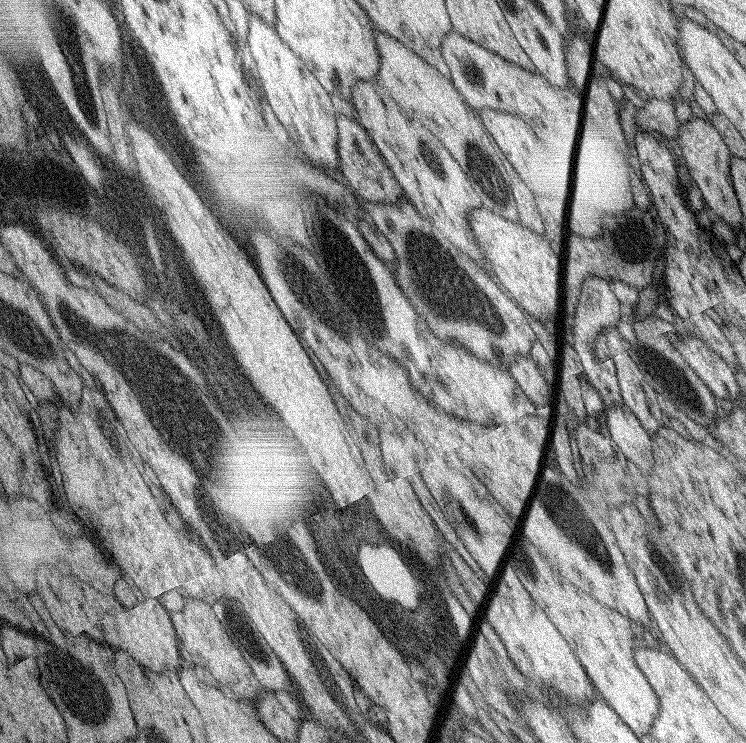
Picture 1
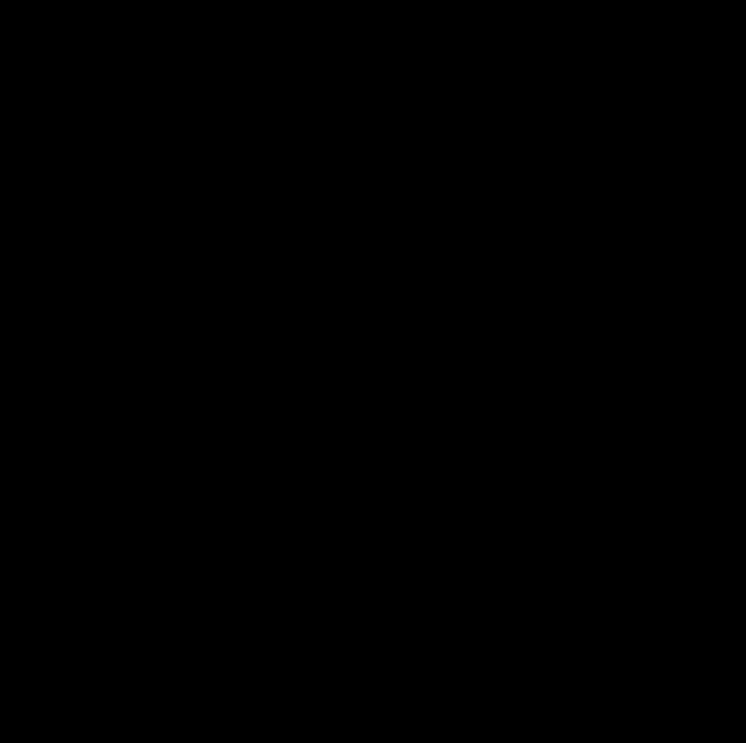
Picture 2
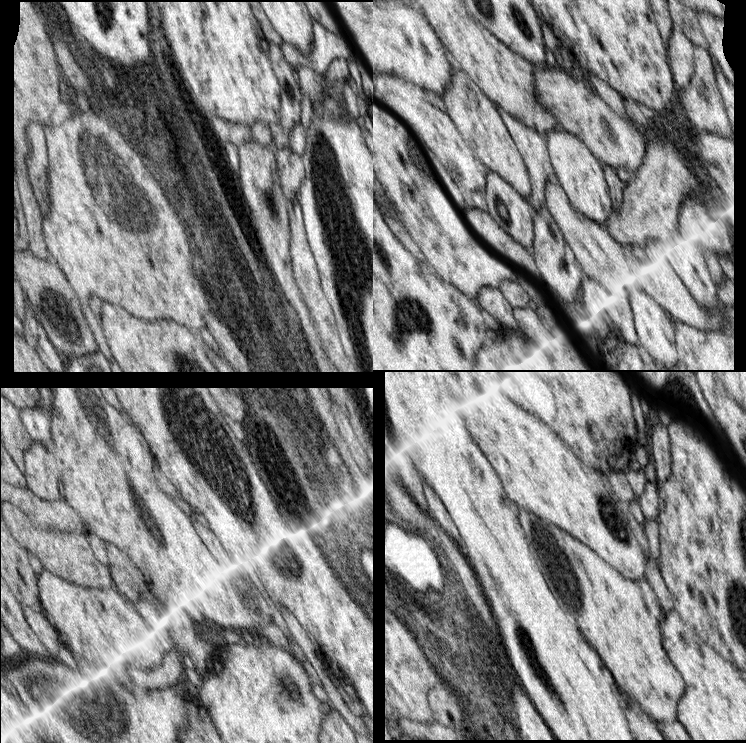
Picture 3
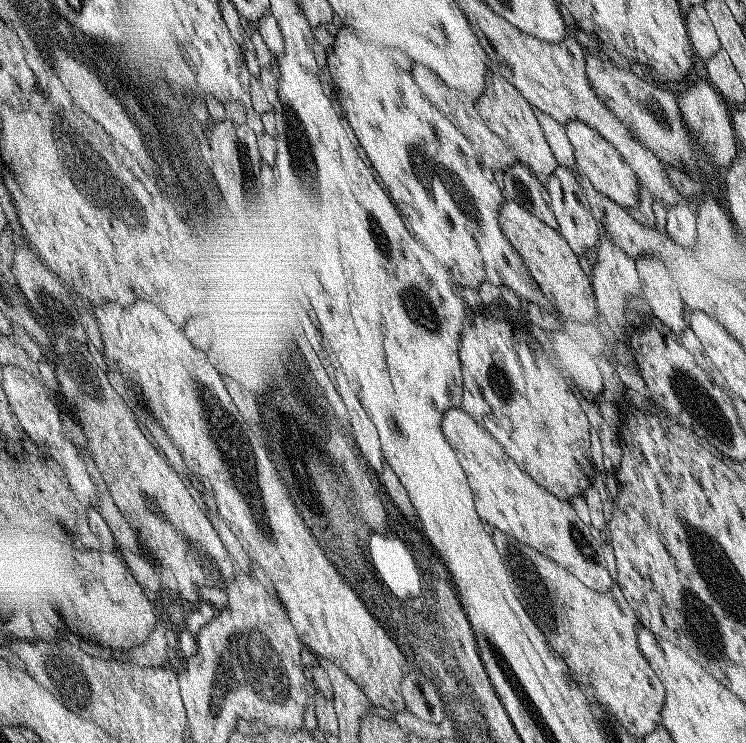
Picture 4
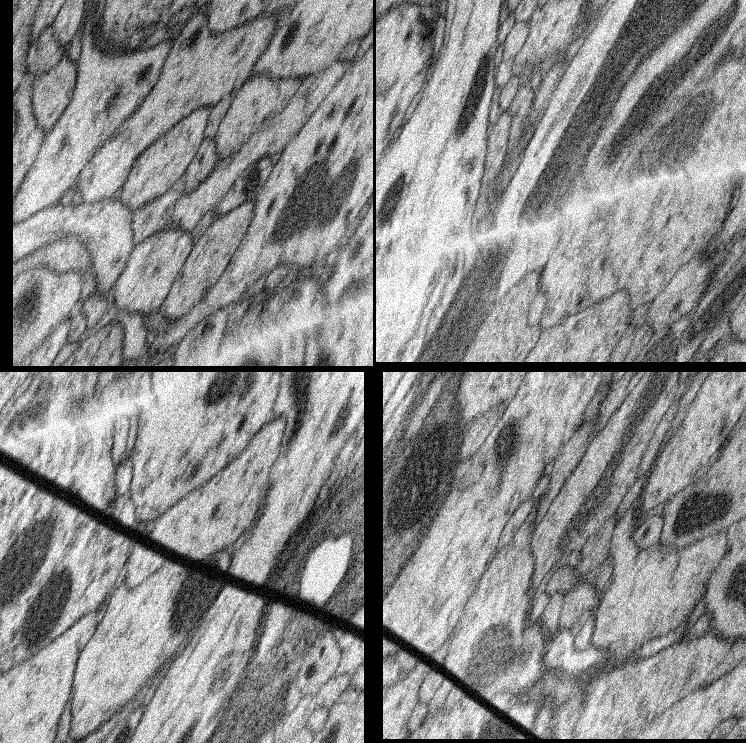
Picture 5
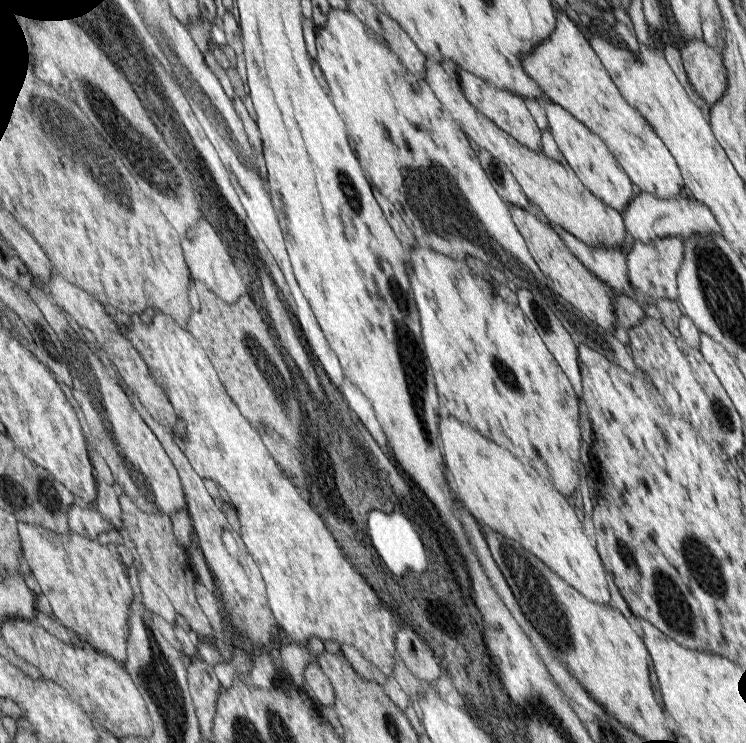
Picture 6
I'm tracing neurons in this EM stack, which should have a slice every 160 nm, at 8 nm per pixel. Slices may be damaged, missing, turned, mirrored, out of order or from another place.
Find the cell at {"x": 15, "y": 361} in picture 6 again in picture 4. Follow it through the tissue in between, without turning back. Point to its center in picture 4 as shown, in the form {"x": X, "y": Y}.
{"x": 31, "y": 403}

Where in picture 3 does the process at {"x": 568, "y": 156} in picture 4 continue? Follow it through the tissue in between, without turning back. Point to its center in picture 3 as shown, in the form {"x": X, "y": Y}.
{"x": 532, "y": 146}

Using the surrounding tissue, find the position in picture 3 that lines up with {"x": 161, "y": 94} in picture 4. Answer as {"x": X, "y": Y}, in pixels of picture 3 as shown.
{"x": 181, "y": 88}

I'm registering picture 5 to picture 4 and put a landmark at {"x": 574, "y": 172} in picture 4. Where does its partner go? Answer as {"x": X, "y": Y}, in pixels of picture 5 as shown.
{"x": 189, "y": 167}

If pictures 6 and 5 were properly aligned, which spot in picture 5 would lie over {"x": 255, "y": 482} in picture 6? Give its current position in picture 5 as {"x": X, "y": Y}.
{"x": 488, "y": 487}

